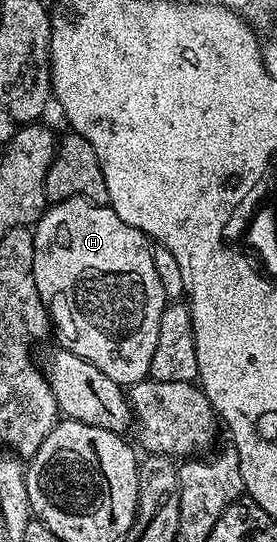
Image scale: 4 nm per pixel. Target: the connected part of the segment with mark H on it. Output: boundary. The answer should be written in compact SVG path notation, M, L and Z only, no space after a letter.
M78 198L64 199L61 203L46 206L44 213L32 228L32 232L33 248L35 249L35 257L33 258L35 285L39 289L39 297L43 301L43 305L49 311L55 339L57 335L58 341L61 342L58 344L64 350L75 353L75 357L83 357L83 361L91 361L91 365L95 365L95 369L107 373L107 377L111 377L111 381L116 383L132 385L148 379L151 369L151 356L155 354L155 341L159 341L159 321L167 302L163 293L163 285L159 285L159 273L155 273L153 247L149 236L139 229L127 225L127 221L123 221L123 217L119 217L119 213L115 213L112 207L104 203L92 203L90 199Z

